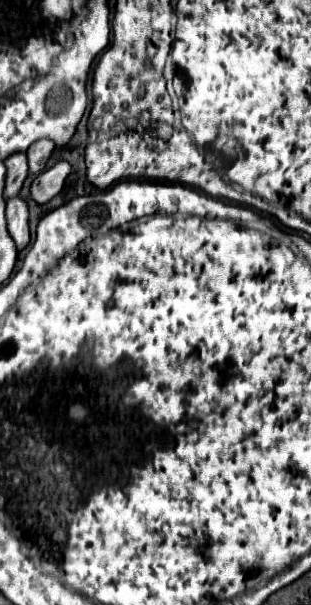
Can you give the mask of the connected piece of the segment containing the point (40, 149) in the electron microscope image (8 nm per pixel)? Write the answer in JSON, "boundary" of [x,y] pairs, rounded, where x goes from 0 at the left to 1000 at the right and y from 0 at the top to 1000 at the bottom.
{"boundary":[[[122,230],[116,236],[103,236],[103,243],[84,250],[96,286],[129,286],[148,266],[161,263],[167,250],[174,250],[174,236],[161,230]]]}

